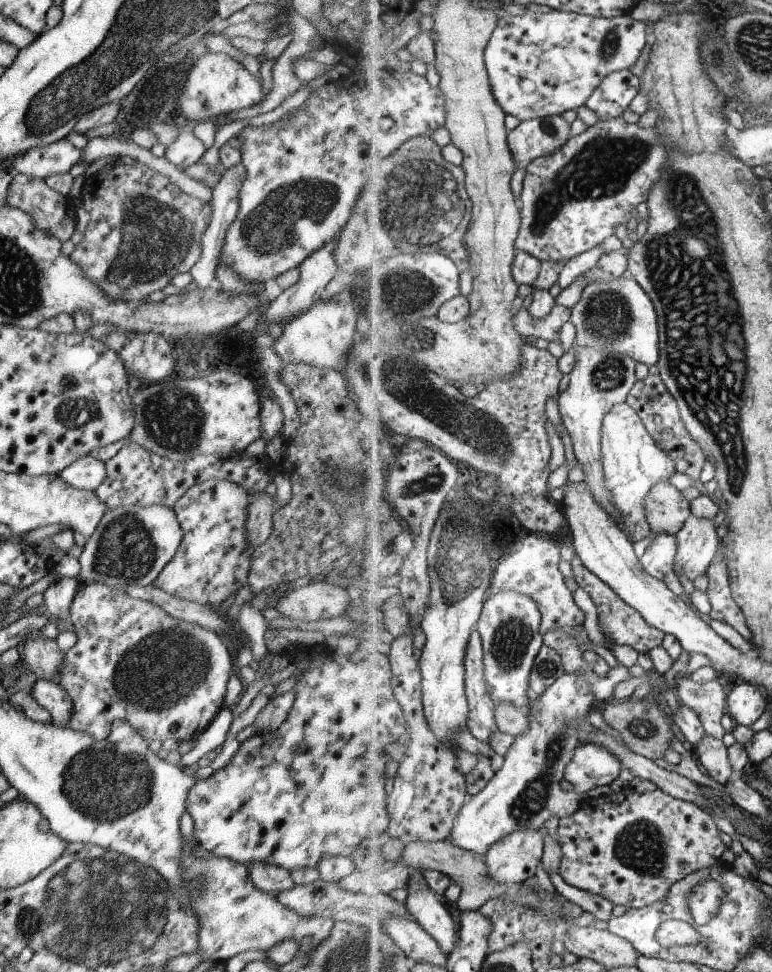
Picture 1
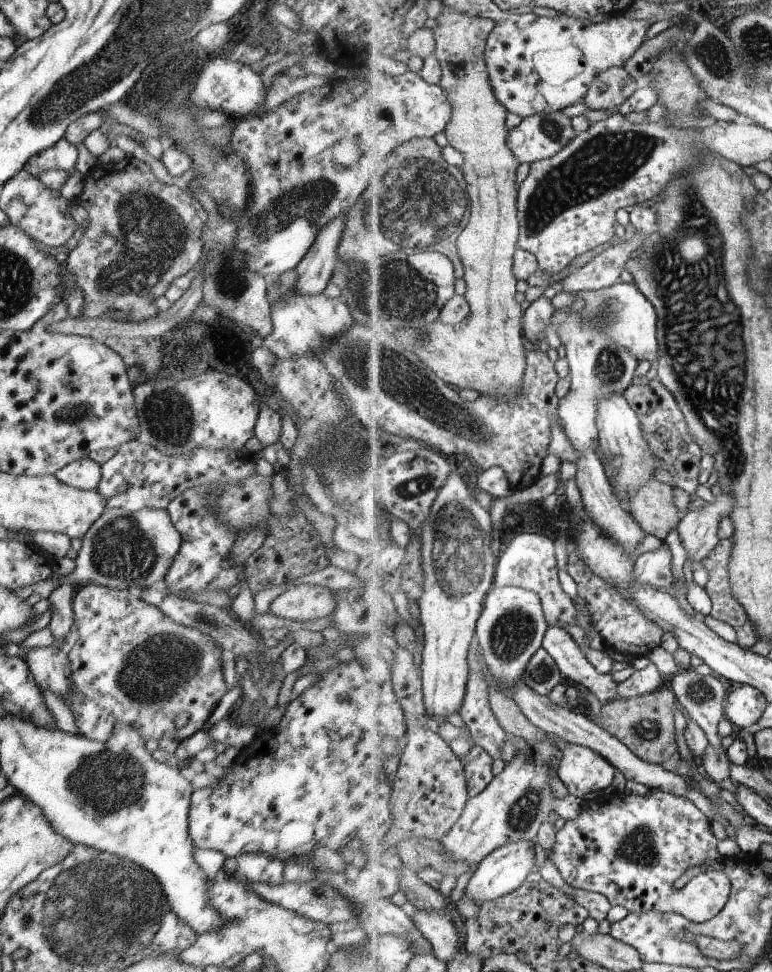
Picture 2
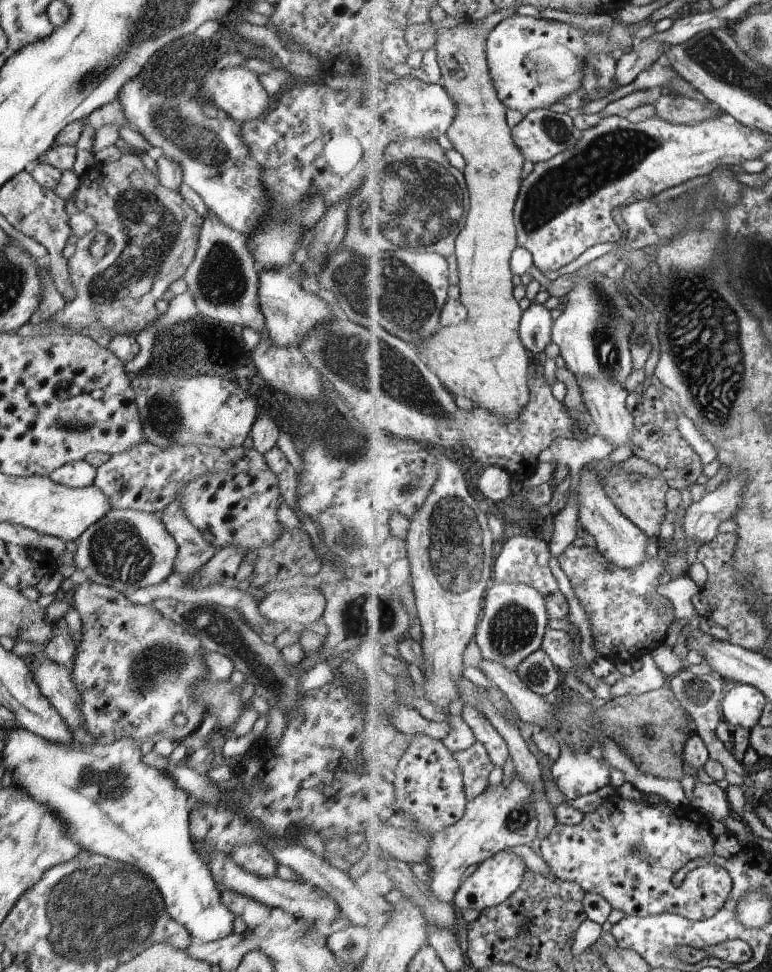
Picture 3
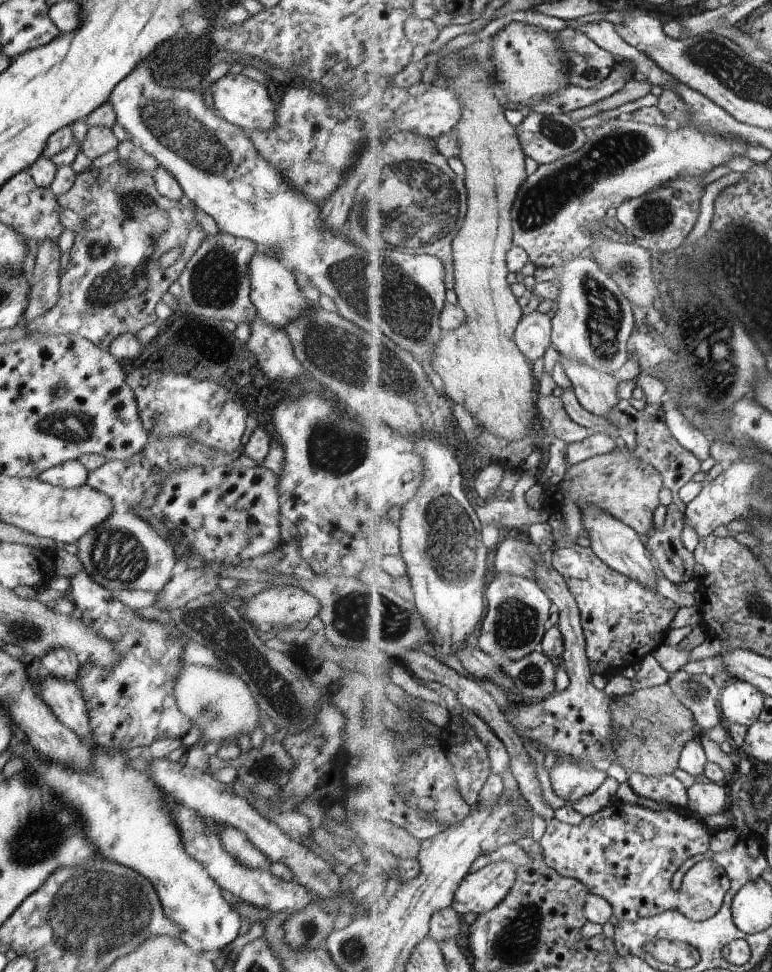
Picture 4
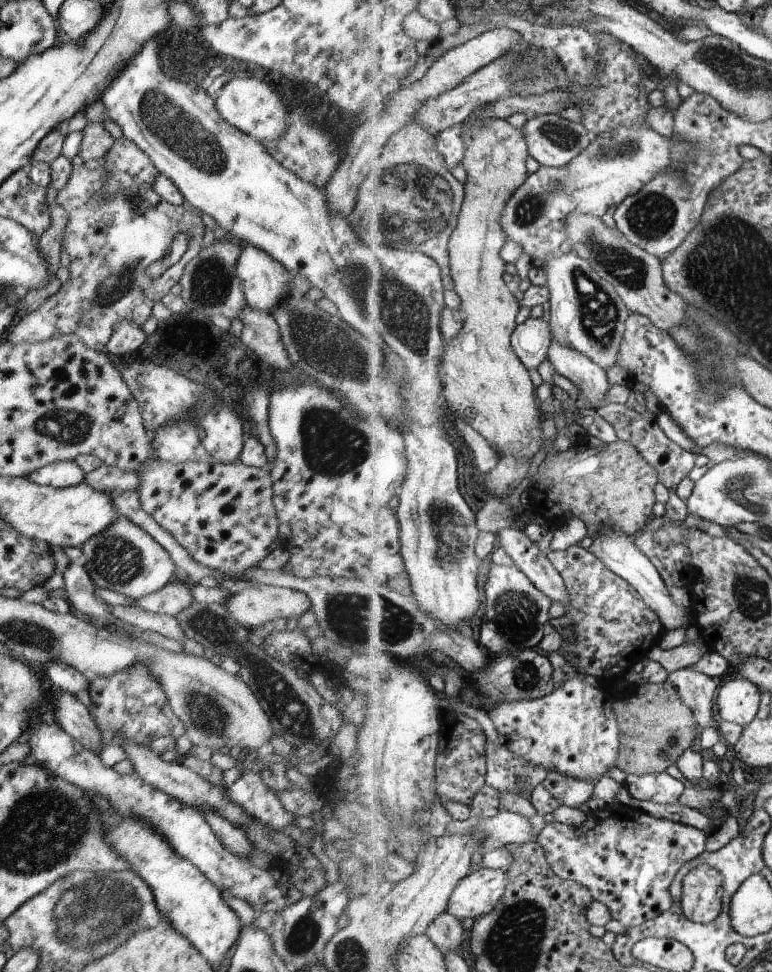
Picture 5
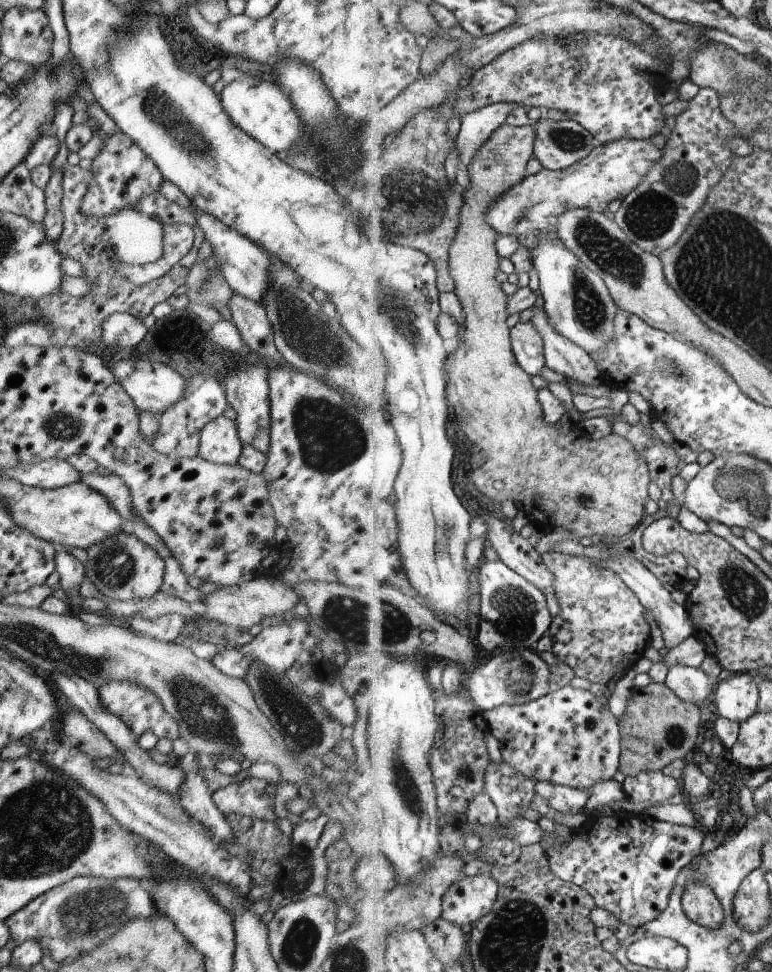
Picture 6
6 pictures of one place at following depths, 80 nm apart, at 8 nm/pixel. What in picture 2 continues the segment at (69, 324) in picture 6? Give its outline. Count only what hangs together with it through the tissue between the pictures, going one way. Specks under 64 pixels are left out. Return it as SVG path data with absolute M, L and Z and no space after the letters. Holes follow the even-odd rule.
M126 156L122 160L114 163L96 163L89 171L87 171L82 178L83 188L74 202L81 205L88 214L88 223L85 230L76 242L75 247L70 250L66 256L65 264L66 270L75 278L75 284L82 292L83 311L81 312L82 318L111 318L112 320L121 320L127 322L139 322L149 317L154 317L158 310L153 304L153 300L158 296L164 294L167 288L171 285L171 280L177 276L181 276L189 272L202 256L202 228L207 222L207 213L199 202L190 197L184 190L179 189L173 183L158 181L149 165L143 163L139 159L132 156Z

